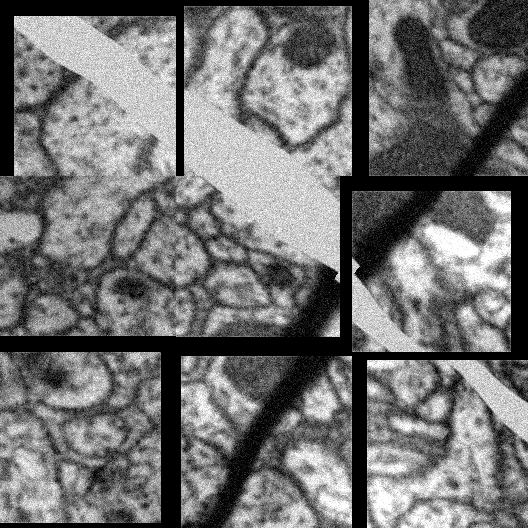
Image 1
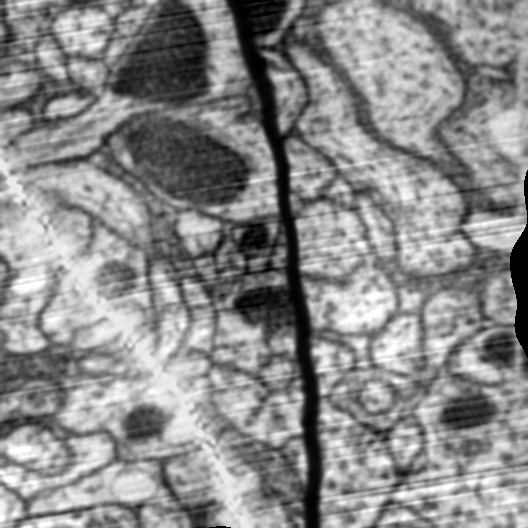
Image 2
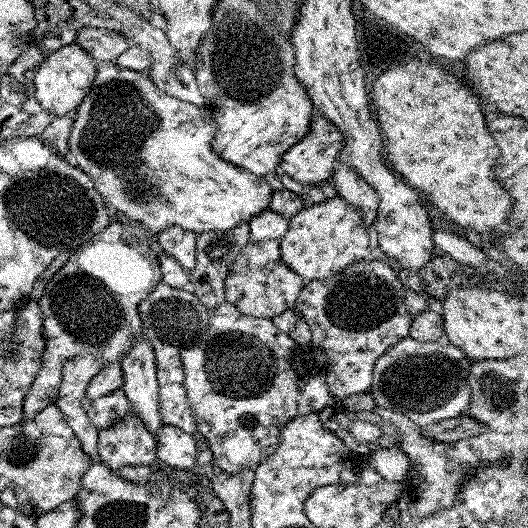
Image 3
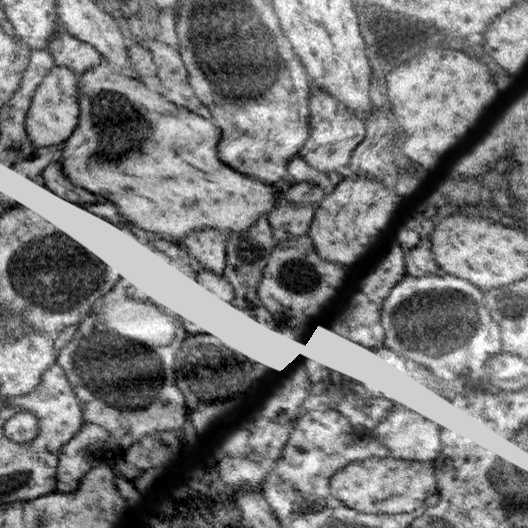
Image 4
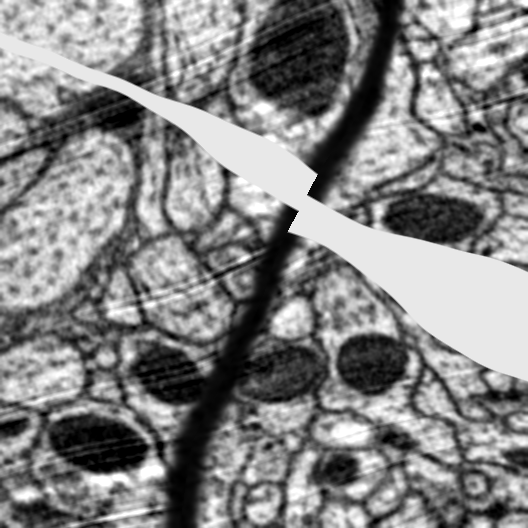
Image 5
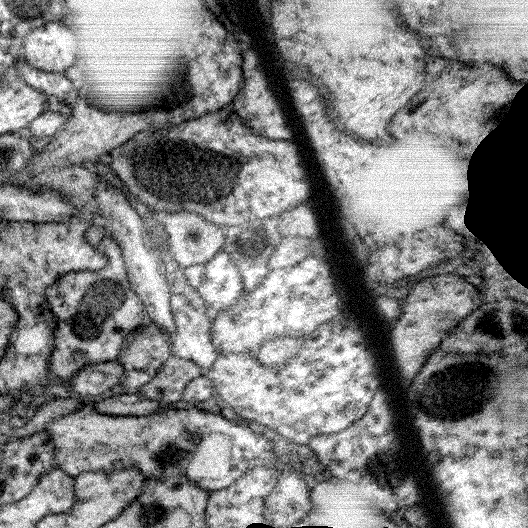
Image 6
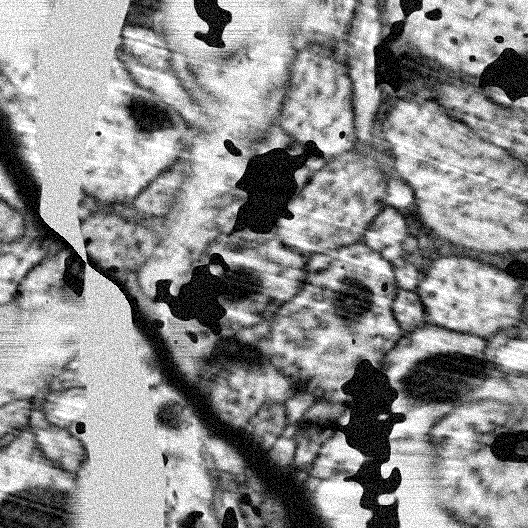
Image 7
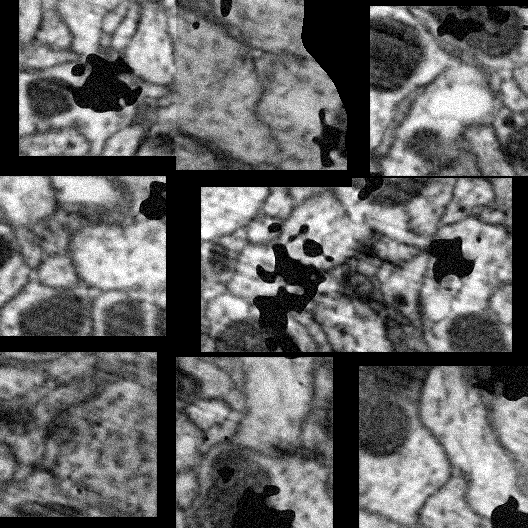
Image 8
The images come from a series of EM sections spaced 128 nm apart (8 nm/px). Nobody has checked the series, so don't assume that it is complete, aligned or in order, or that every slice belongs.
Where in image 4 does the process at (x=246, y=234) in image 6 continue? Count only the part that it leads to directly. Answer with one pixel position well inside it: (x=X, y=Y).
(x=246, y=255)

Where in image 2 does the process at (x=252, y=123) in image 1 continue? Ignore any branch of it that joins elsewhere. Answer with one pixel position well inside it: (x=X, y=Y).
(x=304, y=171)

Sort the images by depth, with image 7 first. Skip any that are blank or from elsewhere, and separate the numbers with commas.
7, 5, 4, 3, 8, 1, 2, 6

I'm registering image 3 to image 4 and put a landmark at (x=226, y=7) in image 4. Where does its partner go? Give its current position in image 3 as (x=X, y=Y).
(x=239, y=5)

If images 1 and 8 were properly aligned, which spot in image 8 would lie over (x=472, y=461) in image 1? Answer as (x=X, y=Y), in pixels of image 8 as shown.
(x=23, y=83)

